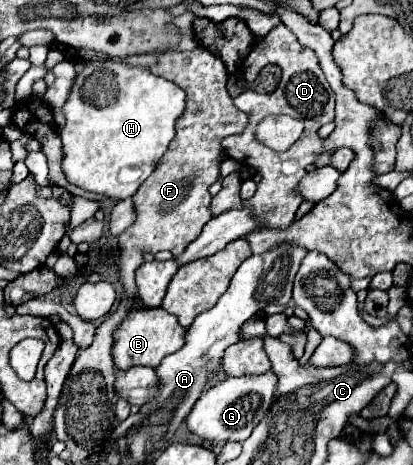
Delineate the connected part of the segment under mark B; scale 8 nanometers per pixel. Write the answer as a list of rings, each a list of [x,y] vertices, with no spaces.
[[[162,307],[158,309],[132,309],[130,315],[118,325],[118,331],[114,331],[114,365],[116,369],[130,369],[134,365],[148,365],[158,367],[158,363],[178,351],[184,343],[186,329],[178,323],[178,319],[170,313],[166,313]]]

